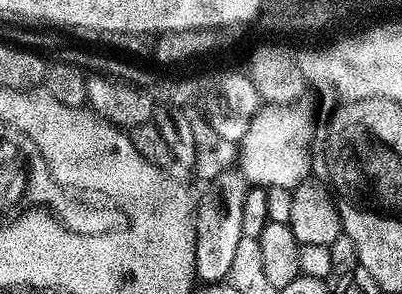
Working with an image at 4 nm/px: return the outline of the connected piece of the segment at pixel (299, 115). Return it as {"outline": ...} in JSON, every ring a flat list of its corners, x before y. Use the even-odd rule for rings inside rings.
{"outline":[[302,103,263,104,248,123,246,134,236,149,238,169,247,181,245,184,250,187,284,187,291,191,297,189,312,173,310,144,315,132,314,117]]}

